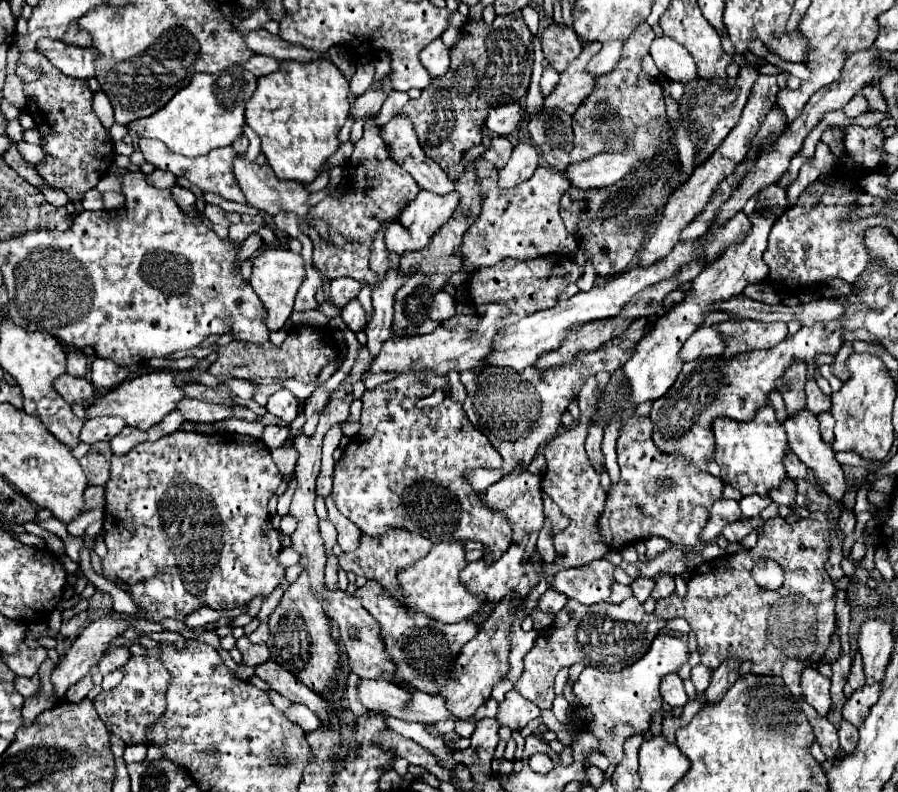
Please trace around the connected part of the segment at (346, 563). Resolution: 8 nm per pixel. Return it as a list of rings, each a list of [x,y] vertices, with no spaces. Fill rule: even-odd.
[[[388,531],[388,535],[382,535],[382,537],[362,535],[360,547],[354,553],[344,553],[338,561],[346,573],[352,571],[358,577],[378,581],[386,593],[390,593],[398,601],[404,601],[404,591],[398,583],[398,573],[404,571],[406,567],[414,565],[416,561],[420,561],[424,555],[428,555],[430,549],[432,549],[430,539],[424,539],[420,535],[412,535],[410,531]]]

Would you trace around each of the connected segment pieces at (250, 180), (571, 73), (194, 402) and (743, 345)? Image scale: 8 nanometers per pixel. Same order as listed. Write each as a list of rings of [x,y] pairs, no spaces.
[[[242,155],[236,157],[236,163],[234,163],[234,175],[238,179],[238,185],[240,189],[244,191],[246,199],[248,199],[248,205],[256,207],[258,211],[264,211],[268,215],[278,215],[278,213],[294,213],[298,215],[300,223],[306,219],[308,211],[310,211],[310,205],[308,205],[308,199],[310,199],[310,191],[302,185],[302,183],[284,183],[280,179],[276,179],[276,175],[272,175],[272,167],[268,165],[256,165],[256,163],[248,163],[244,161]]]
[[[588,43],[580,57],[574,59],[564,73],[560,73],[560,83],[544,99],[544,107],[560,107],[570,115],[580,107],[580,103],[594,91],[596,77],[586,71],[588,61],[602,49],[602,43]]]
[[[184,399],[184,403],[180,403],[178,411],[184,411],[184,417],[194,421],[194,423],[214,423],[214,421],[224,421],[224,419],[230,419],[230,417],[246,419],[250,423],[258,421],[262,425],[276,423],[276,417],[270,415],[270,413],[260,417],[246,407],[226,407],[226,405],[220,407],[220,405],[204,403],[204,401],[198,401],[198,399]]]
[[[720,323],[720,333],[728,335],[728,349],[724,359],[732,359],[734,353],[744,353],[750,349],[768,349],[780,343],[788,335],[786,323]]]

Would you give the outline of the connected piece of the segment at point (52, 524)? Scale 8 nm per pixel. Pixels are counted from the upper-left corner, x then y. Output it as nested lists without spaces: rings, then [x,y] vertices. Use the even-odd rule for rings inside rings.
[[[46,519],[46,521],[42,521],[42,527],[46,529],[46,531],[52,531],[52,533],[56,533],[60,539],[66,539],[68,537],[68,531],[66,531],[66,527],[64,527],[64,523],[60,523],[58,519]]]

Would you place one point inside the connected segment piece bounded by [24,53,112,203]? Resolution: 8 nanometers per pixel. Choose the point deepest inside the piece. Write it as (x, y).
(61, 108)

